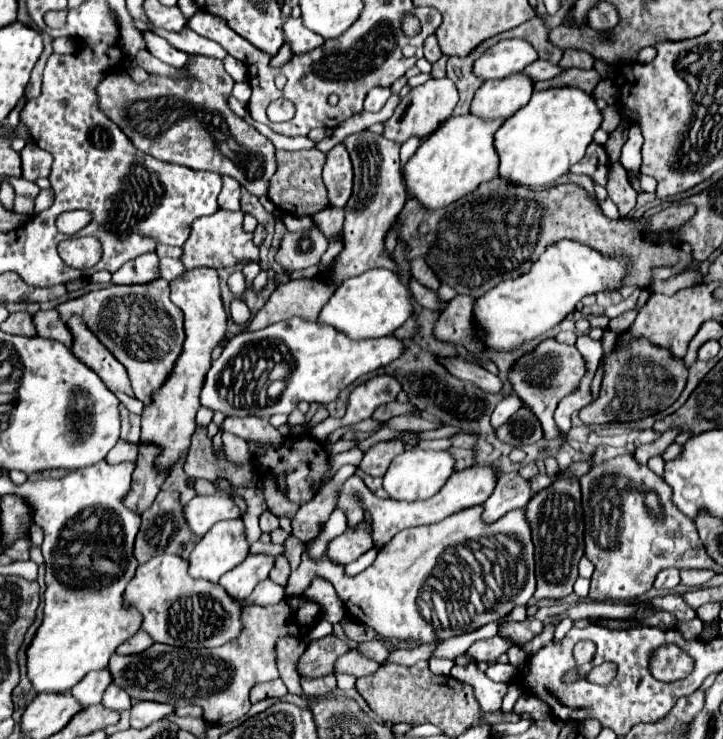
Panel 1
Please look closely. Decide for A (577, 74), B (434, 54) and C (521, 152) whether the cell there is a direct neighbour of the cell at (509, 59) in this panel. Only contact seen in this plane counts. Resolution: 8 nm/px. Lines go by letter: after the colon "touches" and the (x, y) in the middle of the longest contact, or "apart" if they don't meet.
A: apart
B: apart
C: apart

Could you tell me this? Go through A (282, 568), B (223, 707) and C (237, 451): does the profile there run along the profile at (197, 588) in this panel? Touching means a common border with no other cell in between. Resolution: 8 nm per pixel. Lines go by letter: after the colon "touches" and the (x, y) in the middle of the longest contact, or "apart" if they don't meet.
A: touches (275, 582)
B: touches (226, 642)
C: apart

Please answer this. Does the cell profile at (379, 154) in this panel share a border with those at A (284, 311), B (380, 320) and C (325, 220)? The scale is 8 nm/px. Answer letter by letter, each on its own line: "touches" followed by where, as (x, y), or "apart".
A: touches (330, 278)
B: touches (369, 269)
C: touches (343, 220)

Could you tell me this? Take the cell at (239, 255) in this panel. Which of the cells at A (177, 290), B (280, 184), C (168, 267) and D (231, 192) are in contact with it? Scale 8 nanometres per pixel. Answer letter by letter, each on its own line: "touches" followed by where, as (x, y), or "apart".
A: touches (202, 266)
B: apart
C: touches (183, 264)
D: touches (229, 210)

